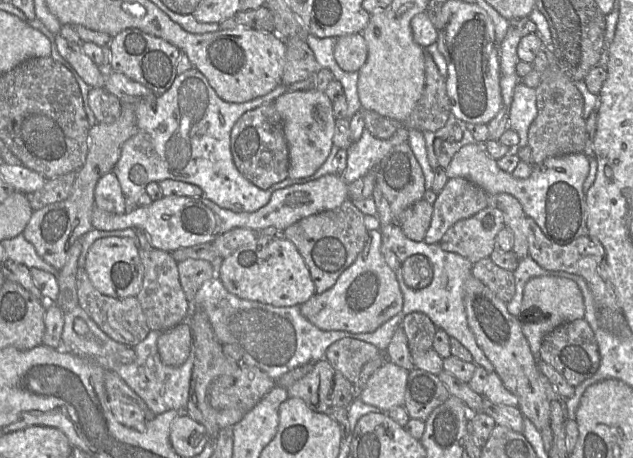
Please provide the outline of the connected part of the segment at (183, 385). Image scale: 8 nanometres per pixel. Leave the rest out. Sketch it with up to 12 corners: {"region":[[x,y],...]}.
{"region":[[150,330],[116,373],[155,415],[186,413],[192,349],[177,367],[161,361]]}

